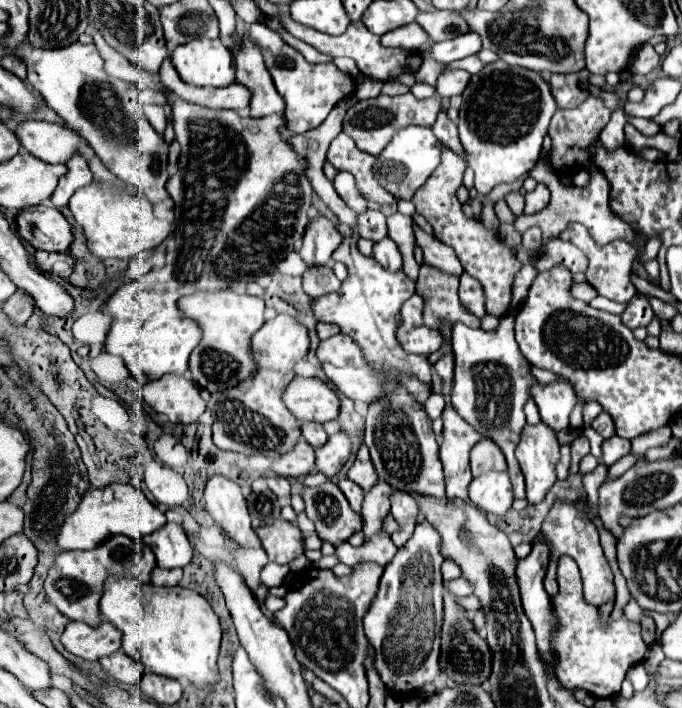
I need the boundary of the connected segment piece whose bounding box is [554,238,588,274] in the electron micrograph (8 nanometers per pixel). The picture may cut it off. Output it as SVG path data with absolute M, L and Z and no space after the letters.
M556 238L554 242L560 242L560 252L568 252L566 260L564 260L564 256L562 256L562 266L566 266L572 274L584 272L584 270L588 268L588 258L586 258L576 246L572 246L570 242L562 242L562 240L558 240L558 238Z

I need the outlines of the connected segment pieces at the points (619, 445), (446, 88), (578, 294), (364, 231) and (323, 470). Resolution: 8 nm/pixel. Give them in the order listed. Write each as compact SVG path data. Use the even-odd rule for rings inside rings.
M612 436L612 438L602 442L602 460L600 462L612 466L628 452L630 452L630 440L622 440L620 436Z
M446 70L438 78L436 92L442 98L452 98L456 94L462 94L468 82L470 82L470 74L468 72L464 72L464 70Z
M584 282L584 284L574 284L572 286L572 296L578 298L578 300L582 300L582 302L590 302L592 298L598 296L598 292L588 282Z
M368 210L358 216L358 228L356 228L358 238L368 238L368 240L382 240L386 236L386 218L382 212Z
M338 432L328 438L328 442L316 450L316 470L328 478L336 476L350 456L350 438Z

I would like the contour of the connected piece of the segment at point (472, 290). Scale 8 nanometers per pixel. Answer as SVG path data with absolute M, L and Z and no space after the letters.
M464 272L460 276L460 302L478 318L486 316L486 298L484 298L484 290L482 290L482 284L472 278L468 272Z

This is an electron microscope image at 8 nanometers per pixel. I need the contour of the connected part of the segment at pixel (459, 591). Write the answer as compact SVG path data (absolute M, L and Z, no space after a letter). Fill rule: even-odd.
M456 578L456 580L450 580L450 582L444 582L444 588L456 596L468 596L472 594L472 586L468 586L462 578Z

